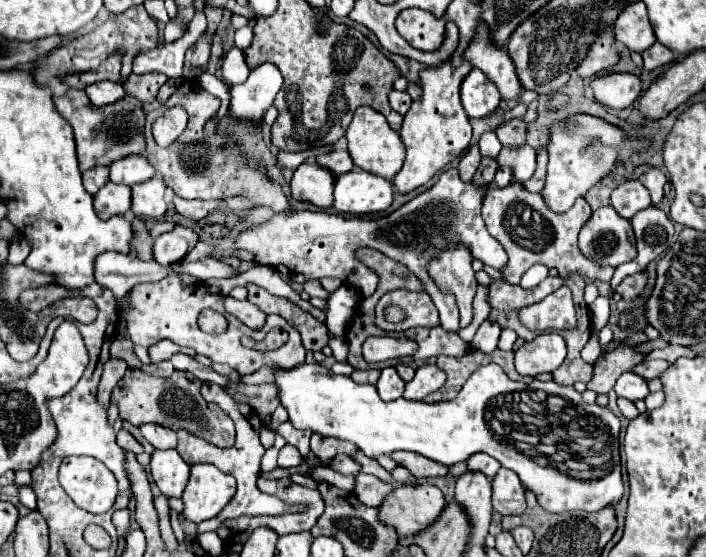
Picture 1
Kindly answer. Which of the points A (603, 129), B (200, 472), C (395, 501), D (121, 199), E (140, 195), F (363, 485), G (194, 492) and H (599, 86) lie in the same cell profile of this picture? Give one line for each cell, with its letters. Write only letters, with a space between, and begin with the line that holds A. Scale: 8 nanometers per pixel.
A
B G
C
D
E
F
H

